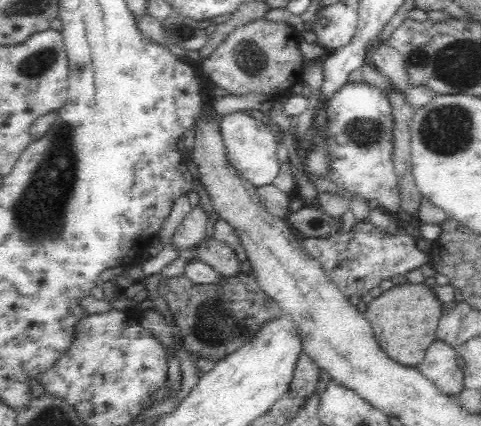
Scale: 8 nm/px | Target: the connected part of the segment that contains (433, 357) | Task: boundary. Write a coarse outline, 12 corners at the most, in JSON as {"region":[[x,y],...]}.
{"region":[[436,340],[416,366],[442,393],[461,387],[455,347]]}

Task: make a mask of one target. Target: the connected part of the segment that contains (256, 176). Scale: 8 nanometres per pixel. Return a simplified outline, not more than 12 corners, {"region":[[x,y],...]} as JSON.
{"region":[[246,111],[222,117],[228,159],[255,187],[281,170],[278,142]]}

